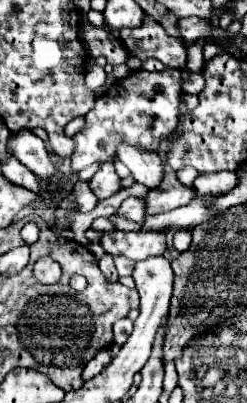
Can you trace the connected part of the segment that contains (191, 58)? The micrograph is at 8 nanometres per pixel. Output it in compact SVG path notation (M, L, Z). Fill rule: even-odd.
M200 39L196 45L192 45L192 47L188 47L188 69L192 71L192 73L196 73L196 71L202 71L202 67L204 67L204 61L202 61L202 45L206 43L208 39Z

